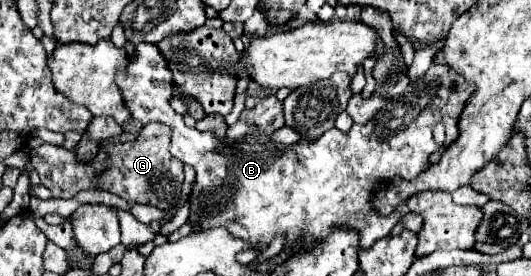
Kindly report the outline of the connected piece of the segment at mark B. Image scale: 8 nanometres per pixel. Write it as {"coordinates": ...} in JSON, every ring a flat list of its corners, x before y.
{"coordinates":[[141,43,135,47,137,57,127,69,117,73,117,85,123,93,125,105,131,115,139,119,143,125,149,121,161,121,173,129,171,137,171,155,181,159,185,165,191,165,197,173,195,185,189,201,189,223,193,227,211,229,225,227,237,239,251,243,251,249,261,255,267,251,269,243,277,237,285,237,283,251,293,255,305,249,315,249,333,227,345,227,359,233,359,245,363,249,371,247,375,241,389,235,389,231,401,221,401,217,409,211,405,203,401,203,391,215,383,217,371,209,369,193,381,179,391,179,401,175,405,179,417,177,427,167,427,157,435,151,445,151,453,139,457,139,457,119,467,97,473,93,473,87,461,81,459,75,451,73,443,65,431,65,429,71,417,81,409,83,409,89,401,97,389,99,389,103,371,119,371,125,353,125,349,133,341,133,339,129,329,129,315,143,297,141,297,145,283,147,279,143,237,143,229,137,213,137,213,133,201,133,183,123,183,117,177,115,171,105,171,81,169,69,165,69,165,57,161,57,161,49,155,43]]}

